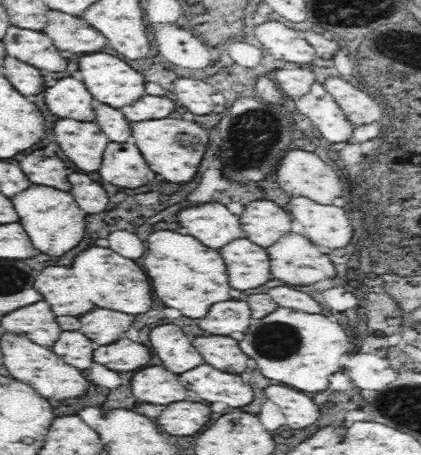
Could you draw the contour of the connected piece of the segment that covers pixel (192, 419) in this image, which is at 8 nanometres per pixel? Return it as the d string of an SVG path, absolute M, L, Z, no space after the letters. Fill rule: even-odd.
M183 400L169 404L157 418L157 424L173 436L193 436L209 424L209 418L209 406Z

